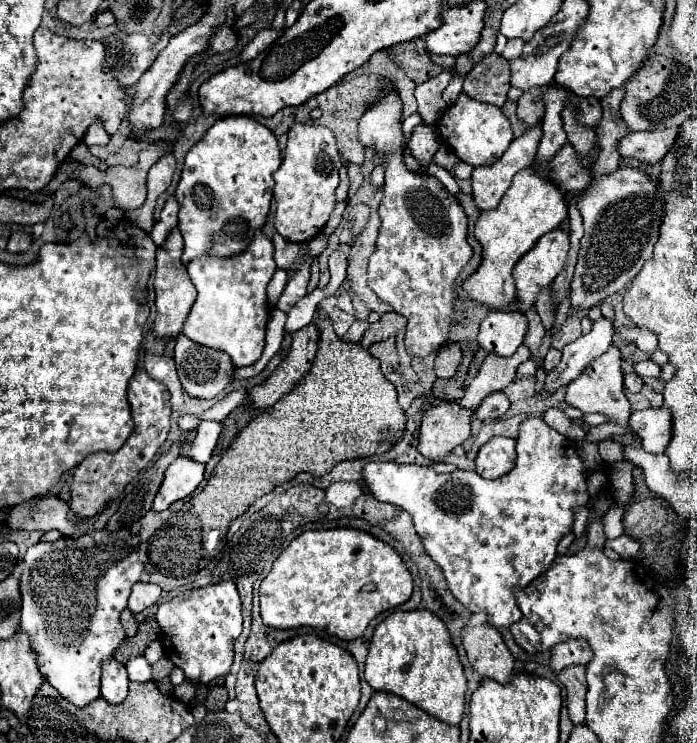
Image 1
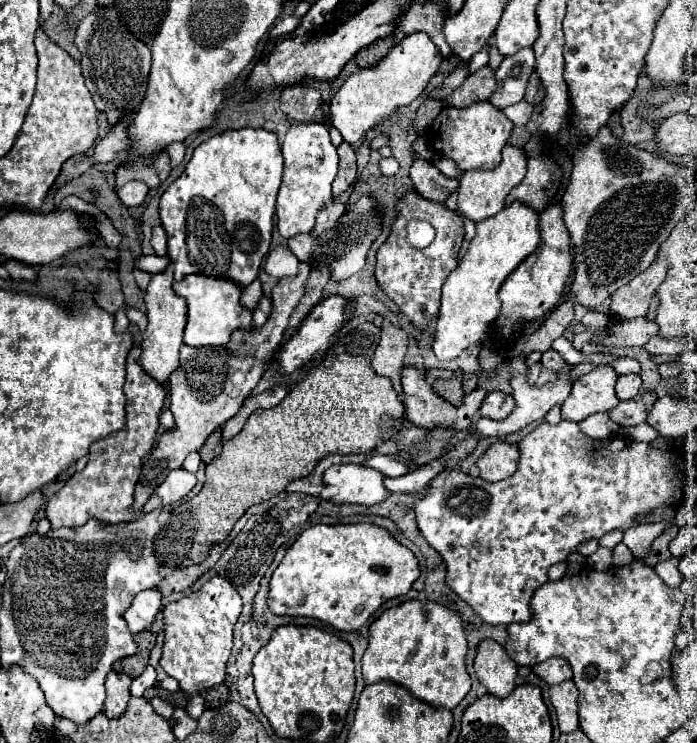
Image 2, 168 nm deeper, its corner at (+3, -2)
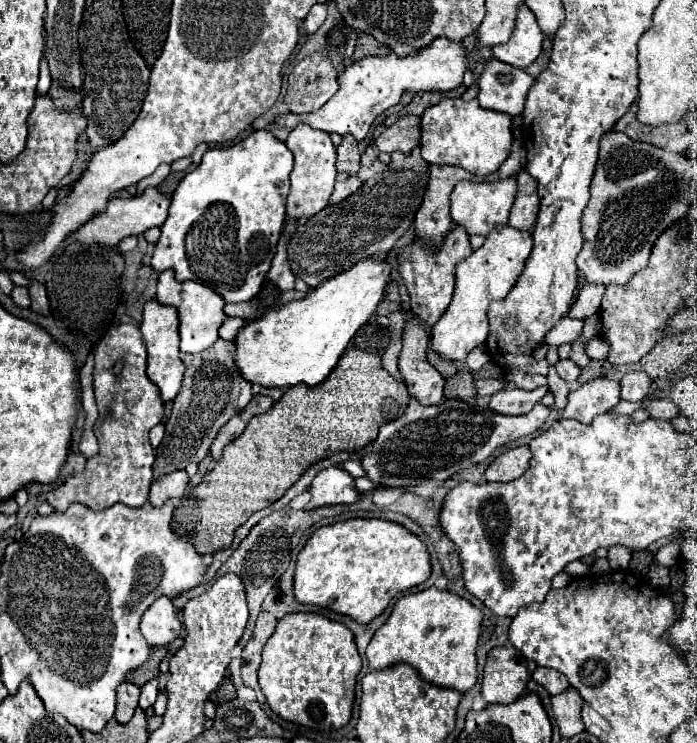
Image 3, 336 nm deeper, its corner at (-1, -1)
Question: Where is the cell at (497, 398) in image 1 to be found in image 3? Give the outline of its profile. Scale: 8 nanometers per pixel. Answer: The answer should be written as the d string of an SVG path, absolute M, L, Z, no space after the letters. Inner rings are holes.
M545 386L531 390L531 392L519 390L519 388L505 388L505 390L499 390L491 396L489 406L497 414L521 416L521 414L527 414L545 394L547 394Z

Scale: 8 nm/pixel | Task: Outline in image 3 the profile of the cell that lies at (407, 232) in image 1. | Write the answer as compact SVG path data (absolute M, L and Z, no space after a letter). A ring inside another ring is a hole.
M453 226L453 230L447 234L447 240L443 242L437 254L433 254L431 248L419 242L413 242L407 250L403 250L403 254L399 256L399 272L405 280L405 286L409 288L411 310L413 314L417 314L417 318L423 324L433 326L441 318L441 314L447 310L453 298L453 290L455 290L455 266L463 258L471 256L471 252L473 248L469 244L469 236L467 232L459 230L459 226Z

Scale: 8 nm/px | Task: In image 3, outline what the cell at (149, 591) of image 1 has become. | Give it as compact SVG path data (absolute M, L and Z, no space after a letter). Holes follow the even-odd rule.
M169 598L155 600L141 618L141 634L149 646L169 646L181 634L181 622Z

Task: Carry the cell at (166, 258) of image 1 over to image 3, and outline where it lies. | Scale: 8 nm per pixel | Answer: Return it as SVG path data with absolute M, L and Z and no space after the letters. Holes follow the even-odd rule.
M149 300L145 304L141 332L147 344L147 376L159 388L163 402L173 400L179 394L183 372L185 372L185 366L179 360L179 330L177 328L179 328L179 316L175 314L173 306L159 306L159 302L155 300Z

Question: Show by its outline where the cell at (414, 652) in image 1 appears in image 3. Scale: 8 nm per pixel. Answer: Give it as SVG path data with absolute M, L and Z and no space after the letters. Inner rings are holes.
M431 586L417 594L407 594L397 600L391 616L369 642L369 668L381 670L391 664L405 662L411 664L423 680L465 692L477 682L475 650L479 644L481 620L483 612L479 608L449 590Z

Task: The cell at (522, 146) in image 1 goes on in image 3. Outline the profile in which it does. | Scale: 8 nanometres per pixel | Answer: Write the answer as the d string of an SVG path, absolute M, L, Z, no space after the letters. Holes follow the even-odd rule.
M503 178L497 182L459 182L451 192L451 220L457 226L463 226L467 234L487 236L493 228L505 226L509 210L515 198L515 178Z

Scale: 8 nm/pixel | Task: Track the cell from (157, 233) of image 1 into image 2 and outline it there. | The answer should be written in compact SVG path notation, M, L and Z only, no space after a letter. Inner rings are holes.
M161 225L153 227L151 245L153 245L153 251L155 251L157 255L167 255L167 235L165 235L165 229L163 229Z

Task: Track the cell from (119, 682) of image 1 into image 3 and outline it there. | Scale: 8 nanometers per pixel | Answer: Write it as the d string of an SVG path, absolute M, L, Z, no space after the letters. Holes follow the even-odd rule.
M123 682L117 690L117 710L115 710L115 720L119 724L127 724L133 718L137 700L139 700L139 688L135 684Z

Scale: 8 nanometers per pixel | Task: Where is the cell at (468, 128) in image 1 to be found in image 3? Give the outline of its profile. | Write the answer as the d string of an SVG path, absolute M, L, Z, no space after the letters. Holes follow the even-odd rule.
M443 98L443 102L429 106L421 116L421 142L419 142L419 146L421 146L423 160L431 166L449 164L449 166L465 168L467 172L471 172L475 176L487 176L487 174L497 172L499 166L503 164L503 160L509 156L511 142L513 142L511 116L507 116L503 112L481 108L477 98L473 98L469 102L465 102L461 98Z

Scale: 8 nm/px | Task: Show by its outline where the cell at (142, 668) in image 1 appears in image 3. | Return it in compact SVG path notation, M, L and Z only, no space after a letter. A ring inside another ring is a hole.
M149 680L143 688L141 688L141 696L139 696L139 708L143 712L147 712L153 704L155 704L155 698L157 698L157 692L159 692L159 682L157 680Z

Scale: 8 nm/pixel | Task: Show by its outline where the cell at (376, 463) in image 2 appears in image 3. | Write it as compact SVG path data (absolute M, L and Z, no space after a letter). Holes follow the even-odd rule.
M345 460L345 462L339 464L339 468L345 470L347 474L351 474L353 478L363 476L363 468L361 468L361 462L359 462L359 460Z

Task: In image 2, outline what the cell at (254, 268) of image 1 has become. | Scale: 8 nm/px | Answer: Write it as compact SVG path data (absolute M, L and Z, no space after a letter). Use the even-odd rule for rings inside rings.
M193 273L191 285L187 281L191 281L191 279L183 279L183 297L187 299L187 307L189 307L187 327L185 327L185 345L191 345L191 347L217 345L217 347L221 347L231 341L233 331L237 331L237 329L251 331L253 329L253 311L241 303L243 287L239 287L235 281L211 277L211 303L207 297L205 275Z

